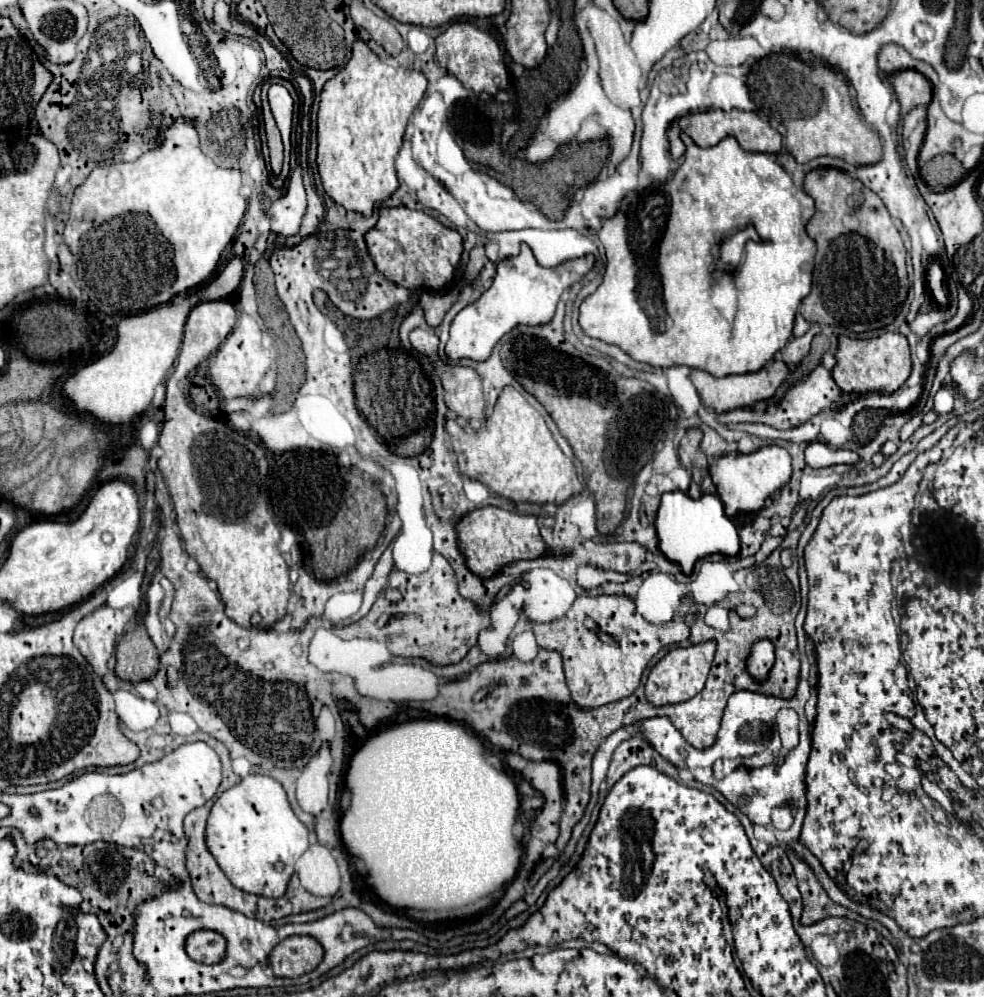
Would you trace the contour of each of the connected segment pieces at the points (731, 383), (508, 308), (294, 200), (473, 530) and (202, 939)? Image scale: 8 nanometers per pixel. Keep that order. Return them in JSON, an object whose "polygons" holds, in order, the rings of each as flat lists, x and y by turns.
{"polygons":[[[773,359,769,361,763,369,755,371,755,373,745,373,745,375,725,375,725,377,713,377,709,375,707,371,701,371,701,369,693,369,689,379,691,383,695,385,701,401,715,409,717,413,725,413,725,411,731,411,731,409,739,409,739,407,747,407,755,401,763,401,763,399,769,399,773,397,773,393,777,391,777,387,785,381,787,377,787,365,781,361,781,359]],[[523,243,521,253,517,257,505,259,497,265,493,285,475,303,467,305,463,311,457,313,457,317,451,323,445,355,453,361,463,359,463,357,473,359,473,361,485,361,489,359,499,339,507,335,511,329,515,329,517,325,549,323,555,315,555,307,563,291,569,289,573,283,577,283,583,275,587,275,593,263,595,263,595,257,585,255,581,259,565,261,553,269,545,269,535,261,529,245]],[[291,175,287,195,283,199,277,199,275,205,271,205,267,211,271,233,275,233,277,237,291,237,299,233,305,207,307,207,307,201,305,201,301,175]],[[483,507,467,513,459,525,457,535,461,541,461,549,467,557,467,567,481,577,491,577,503,565,517,561,517,559,535,559,545,555,547,547,539,535,537,517,533,515,519,515,509,513,497,507]],[[195,931,187,937,187,945,185,945,187,955,193,961,209,963,209,965,223,961,225,947,227,947,225,937,215,931]]]}

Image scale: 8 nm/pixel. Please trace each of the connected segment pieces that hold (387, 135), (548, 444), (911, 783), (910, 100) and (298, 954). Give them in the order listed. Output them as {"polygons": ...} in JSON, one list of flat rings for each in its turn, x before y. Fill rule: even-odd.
{"polygons":[[[365,41,353,43,353,57,335,81,327,81,319,103,317,167,325,193,335,205,369,217,377,201,389,199,397,187,395,157,413,109,423,99,427,79,421,71,383,63]],[[509,385,499,393,493,415,479,431,465,433,453,419,447,421,447,431,451,437,451,447,457,455,459,473,481,481,503,497,513,497,515,503,529,501,561,505,569,497,583,491,573,461,563,455,541,413]],[[903,767,903,781,907,781,907,789,909,791,915,791,917,795,923,795,923,787,921,787,921,769,915,767,915,769,907,769]],[[899,71,893,77,893,91,901,105,901,115,905,117,917,105,929,105,931,85,919,71]],[[309,935,287,937,271,953,271,967,277,977,299,977,323,961,323,947]]]}

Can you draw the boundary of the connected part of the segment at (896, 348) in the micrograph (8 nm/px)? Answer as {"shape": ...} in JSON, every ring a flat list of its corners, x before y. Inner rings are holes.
{"shape":[[885,333,881,337,870,339,853,339,841,335,838,338,838,349,835,353,835,367,831,371,837,387,849,395,863,395,863,393,893,393,897,391,911,373,911,359,909,359,909,343,907,337,901,333]]}

